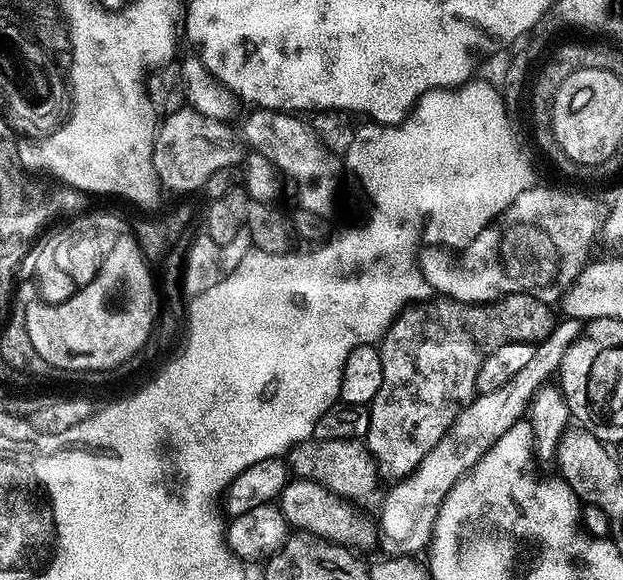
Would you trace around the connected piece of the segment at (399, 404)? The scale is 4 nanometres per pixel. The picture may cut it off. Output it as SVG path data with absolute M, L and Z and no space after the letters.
M510 294L499 298L497 302L456 302L453 300L427 301L425 304L408 306L382 335L378 346L380 365L384 368L384 380L380 392L370 401L368 432L365 436L367 450L377 466L379 479L393 484L399 478L407 478L417 468L420 460L440 444L440 440L449 435L454 422L463 409L478 394L476 376L480 364L509 342L539 343L554 330L556 317L547 303L536 300L527 294Z

